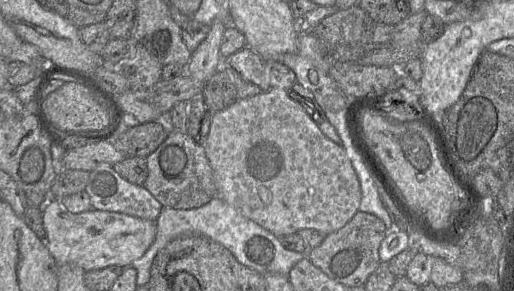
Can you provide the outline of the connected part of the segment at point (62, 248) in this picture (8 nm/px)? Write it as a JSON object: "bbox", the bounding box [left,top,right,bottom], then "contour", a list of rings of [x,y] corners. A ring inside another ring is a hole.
{"bbox":[42,199,156,272],"contour":[[[56,199],[47,201],[42,214],[46,246],[57,264],[75,264],[85,272],[109,266],[131,266],[133,261],[144,255],[156,236],[155,221],[95,209],[71,213]]]}

